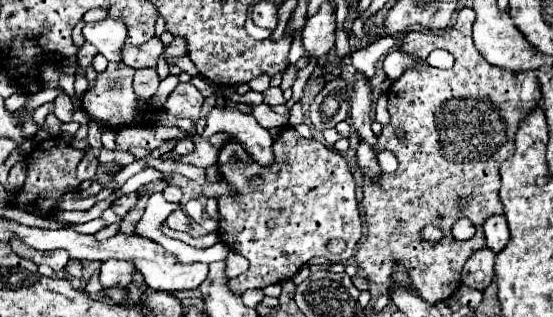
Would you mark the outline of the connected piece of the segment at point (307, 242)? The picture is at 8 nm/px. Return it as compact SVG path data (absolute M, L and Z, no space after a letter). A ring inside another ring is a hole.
M293 127L283 129L273 151L273 167L261 167L251 157L247 159L243 147L233 141L225 143L219 153L217 165L221 177L237 191L237 197L219 199L221 241L251 263L243 275L229 281L229 287L235 293L289 281L313 257L345 263L353 257L361 239L361 213L355 197L355 181L345 159L323 143L301 137ZM259 175L263 179L261 189L251 189L249 181ZM331 239L345 239L347 249L341 255L331 255L327 251Z

